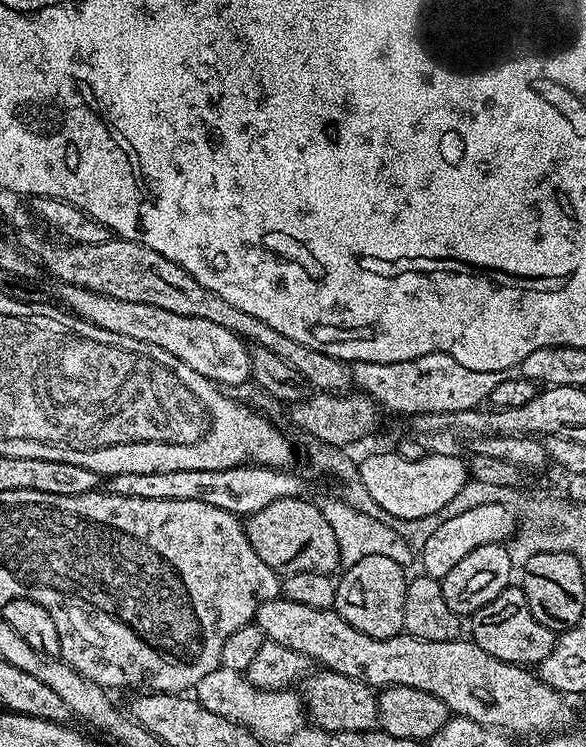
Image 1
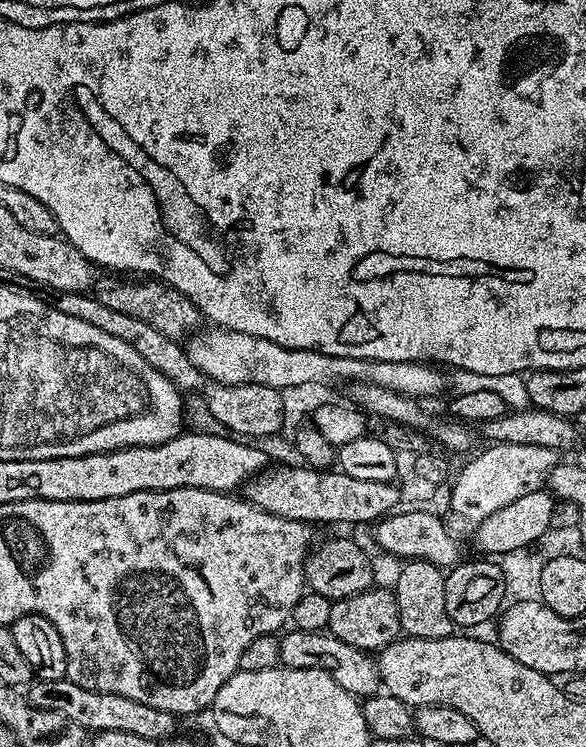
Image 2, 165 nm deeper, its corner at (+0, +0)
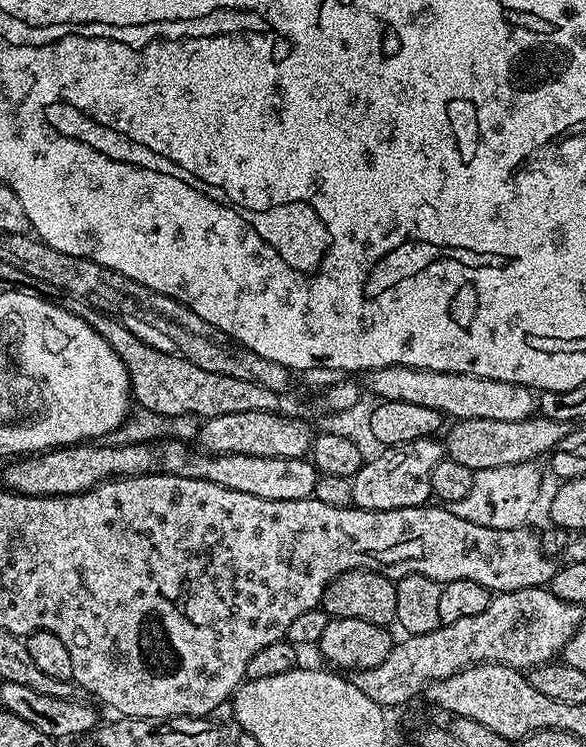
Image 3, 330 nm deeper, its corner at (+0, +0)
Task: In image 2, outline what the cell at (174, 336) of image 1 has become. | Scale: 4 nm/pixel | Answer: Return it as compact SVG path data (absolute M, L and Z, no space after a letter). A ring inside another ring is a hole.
M209 327L209 332L197 331L187 341L186 353L198 370L204 372L209 380L216 380L222 384L258 383L261 386L274 387L279 390L288 386L304 385L306 382L322 382L331 386L354 384L373 384L385 387L403 396L421 398L420 396L434 396L446 388L446 376L439 367L428 362L415 360L414 362L382 362L381 360L363 360L362 358L342 358L334 354L322 354L314 350L301 348L287 348L278 346L278 342L270 342L266 338L251 336L245 332L229 332L226 328Z

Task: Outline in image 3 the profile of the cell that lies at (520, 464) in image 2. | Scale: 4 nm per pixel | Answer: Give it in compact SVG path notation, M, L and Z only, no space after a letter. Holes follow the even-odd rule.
M515 463L514 466L495 467L491 470L475 472L474 483L466 498L450 506L450 510L474 525L487 526L490 529L516 529L523 527L532 510L537 507L539 490L544 474L538 464Z

